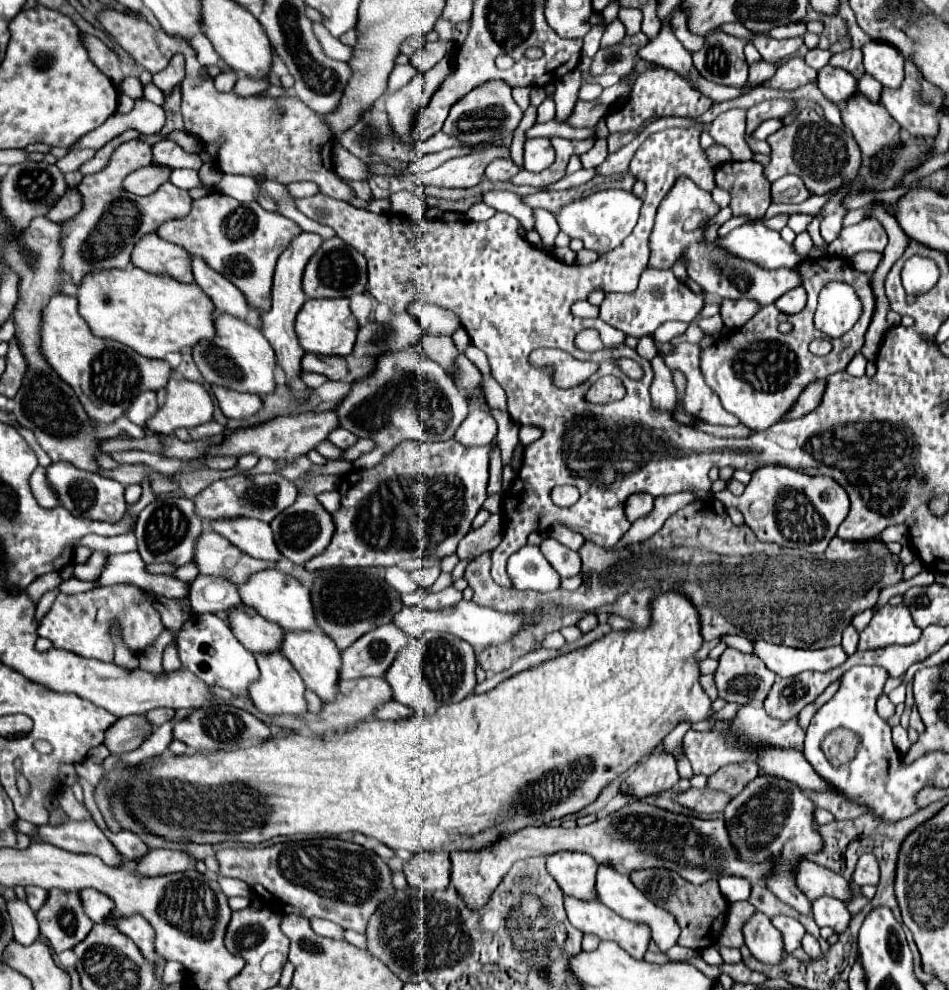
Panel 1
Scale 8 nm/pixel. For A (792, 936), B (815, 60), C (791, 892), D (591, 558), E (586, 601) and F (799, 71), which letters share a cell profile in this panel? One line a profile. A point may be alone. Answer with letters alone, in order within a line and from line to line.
A
B
C
D E
F

